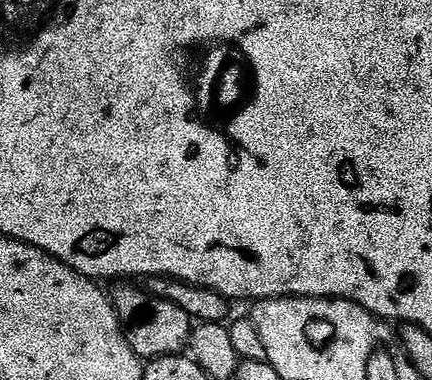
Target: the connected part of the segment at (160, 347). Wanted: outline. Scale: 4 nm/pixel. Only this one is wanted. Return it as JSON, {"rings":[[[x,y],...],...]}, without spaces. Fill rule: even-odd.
{"rings":[[[122,284],[115,294],[112,294],[114,311],[128,331],[130,346],[136,356],[143,360],[163,358],[169,354],[182,354],[190,345],[192,320],[184,308],[176,308],[176,304],[166,298],[155,298],[145,289],[137,290],[137,285]]]}

